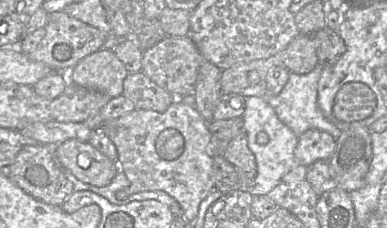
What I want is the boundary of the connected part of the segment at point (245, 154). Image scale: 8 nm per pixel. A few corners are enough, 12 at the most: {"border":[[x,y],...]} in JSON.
{"border":[[245,131],[230,141],[223,157],[235,166],[240,189],[256,179],[257,164]]}

